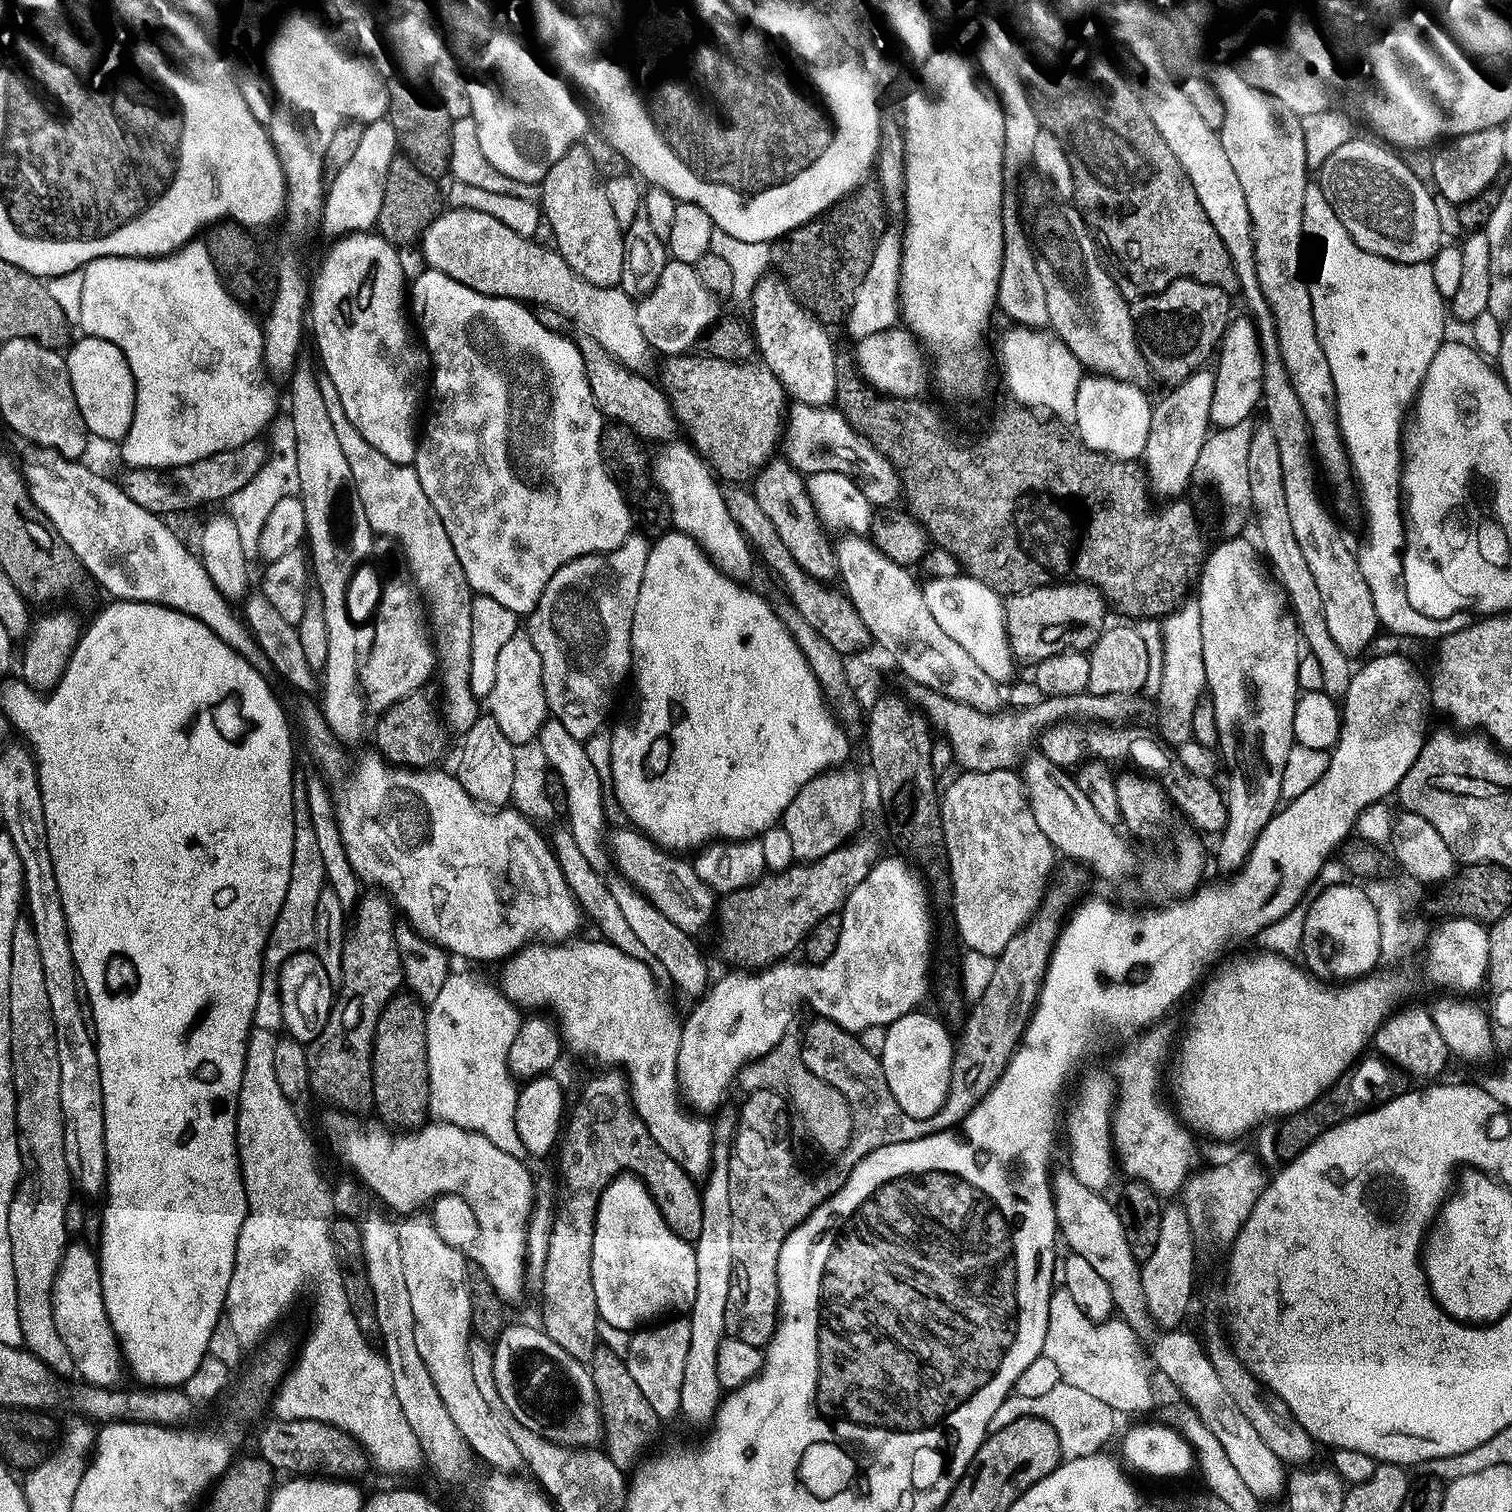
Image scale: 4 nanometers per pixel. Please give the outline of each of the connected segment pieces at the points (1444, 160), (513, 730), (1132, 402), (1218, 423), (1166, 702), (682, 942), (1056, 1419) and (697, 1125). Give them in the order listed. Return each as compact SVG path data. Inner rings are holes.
M1500 127L1478 130L1449 139L1441 143L1431 155L1433 160L1431 187L1438 193L1441 201L1449 200L1452 206L1459 206L1478 198L1495 181L1499 170L1506 162Z
M517 630L498 653L498 667L494 674L494 686L486 698L486 708L498 722L498 727L515 746L537 739L540 727L549 719L548 703L542 686L542 658L534 650L534 642L527 631Z
M1085 375L1078 382L1075 431L1091 452L1107 452L1117 460L1139 461L1144 455L1146 434L1152 417L1153 401L1135 384L1109 376Z
M1246 316L1236 319L1236 317L1229 323L1225 332L1221 337L1218 345L1216 359L1218 358L1218 366L1215 365L1215 386L1211 400L1211 410L1209 421L1215 427L1226 428L1234 424L1242 423L1249 419L1252 414L1252 408L1259 405L1263 392L1261 390L1261 366L1263 360L1260 354L1260 341L1256 332L1255 323Z
M1187 601L1165 617L1162 629L1163 664L1162 680L1156 704L1164 710L1160 720L1159 735L1165 743L1181 746L1191 741L1191 722L1194 706L1205 693L1207 680L1202 662L1202 634L1200 606L1197 601Z
M612 874L606 881L610 894L618 902L622 915L626 917L626 923L630 925L630 930L642 941L642 946L650 950L653 961L664 967L668 980L676 983L688 996L694 996L693 998L704 996L710 987L708 964L704 961L703 954L696 949L696 940L680 930L674 922L670 922L670 919L661 914L630 881L624 880L621 875Z
M1060 1381L1045 1395L1039 1398L1022 1398L1010 1394L994 1412L987 1423L988 1433L997 1433L1011 1422L1022 1417L1034 1417L1046 1423L1058 1436L1060 1457L1063 1461L1074 1461L1077 1458L1097 1455L1106 1445L1114 1432L1116 1413L1106 1403L1091 1397L1076 1386Z
M572 938L567 942L532 942L507 957L502 964L504 969L500 972L500 980L498 979L498 987L500 991L503 992L505 1001L507 1001L509 1005L515 1006L517 1009L519 1009L518 1007L532 1008L528 1010L546 1010L542 1008L552 1008L553 1013L551 1012L551 1015L554 1017L555 1023L558 1025L559 1034L562 1037L563 1043L566 1045L567 1051L575 1054L577 1057L584 1056L589 1052L598 1063L604 1064L600 1066L615 1066L617 1069L622 1070L624 1076L627 1077L627 1084L631 1091L632 1105L636 1108L637 1114L645 1124L646 1130L652 1136L652 1140L657 1149L676 1162L681 1170L683 1170L689 1177L707 1177L708 1169L712 1167L714 1128L711 1123L707 1124L707 1122L704 1121L707 1119L693 1118L691 1115L688 1115L689 1117L684 1116L686 1108L682 1103L682 1097L678 1091L678 1085L676 1082L676 1063L678 1062L678 1042L680 1041L680 1030L682 1027L681 1021L679 1019L676 1021L675 1014L664 1005L664 1000L660 997L659 990L656 989L658 984L652 975L652 970L649 965L638 962L626 954L622 954L622 950L618 950L603 938L595 938L596 940L578 939L579 938Z

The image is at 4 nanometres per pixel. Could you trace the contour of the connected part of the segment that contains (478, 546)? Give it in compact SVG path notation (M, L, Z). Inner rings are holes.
M433 268L424 270L413 284L411 281L410 312L411 315L412 312L416 315L416 320L420 323L424 348L432 359L432 413L424 424L424 436L422 432L419 437L414 461L418 482L422 482L422 490L426 490L430 506L438 510L442 526L446 526L446 534L450 534L450 546L454 546L454 554L462 566L469 589L475 595L498 602L498 606L510 610L516 617L526 618L536 609L541 592L560 567L580 556L613 552L634 532L633 509L624 501L625 493L604 469L600 457L600 435L606 426L606 420L592 397L583 366L583 354L579 352L575 339L546 330L529 305L519 300L475 292Z

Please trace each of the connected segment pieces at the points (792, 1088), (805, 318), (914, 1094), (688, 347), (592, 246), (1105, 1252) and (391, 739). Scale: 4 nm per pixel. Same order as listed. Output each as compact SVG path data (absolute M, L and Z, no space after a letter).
M783 1047L772 1049L767 1055L745 1064L736 1080L746 1092L758 1089L783 1090L791 1109L793 1106L807 1132L822 1151L838 1154L849 1147L854 1116L851 1103L837 1088L814 1076L804 1066L799 1053L785 1050Z
M765 274L757 282L756 290L750 297L752 304L752 320L750 327L756 337L759 359L776 375L778 382L784 387L785 393L795 403L809 404L815 408L831 405L836 399L836 357L838 350L832 346L828 337L829 329L809 314L802 305L792 297L784 281L775 274Z
M913 1010L884 1029L884 1041L879 1059L879 1069L883 1075L886 1092L893 1096L894 1102L910 1118L926 1119L936 1114L946 1102L948 1088L952 1085L952 1058L954 1044L948 1037L948 1032L932 1016L927 1016L924 1010Z
M669 259L658 278L658 286L636 304L638 326L653 353L682 356L691 353L695 349L692 347L701 343L704 333L721 319L720 304L718 297L703 286L693 265Z
M573 146L569 152L562 154L554 166L545 174L540 186L540 207L543 219L550 222L550 230L554 230L556 242L555 251L560 257L586 282L602 288L615 288L622 278L624 265L624 233L614 218L609 200L606 198L604 180L596 173L594 162L590 162L590 154L583 146Z
M1064 1166L1051 1173L1052 1201L1056 1226L1061 1241L1068 1243L1067 1251L1074 1255L1081 1255L1092 1266L1094 1271L1106 1282L1113 1298L1113 1306L1119 1319L1130 1325L1133 1332L1143 1334L1150 1327L1146 1300L1143 1298L1141 1265L1130 1254L1130 1246L1124 1237L1122 1222L1118 1218L1113 1201L1103 1200L1103 1195L1097 1191L1082 1186L1078 1178L1073 1175L1071 1167Z
M413 694L402 698L394 706L379 713L376 724L375 751L389 762L412 769L431 769L439 765L444 751L448 748L449 729L446 727L441 713L424 697L424 694Z

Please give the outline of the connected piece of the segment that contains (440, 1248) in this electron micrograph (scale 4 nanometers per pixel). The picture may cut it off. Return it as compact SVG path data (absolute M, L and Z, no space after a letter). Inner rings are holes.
M412 1214L403 1217L397 1225L396 1237L399 1249L402 1251L402 1270L405 1271L406 1290L410 1299L410 1308L415 1318L415 1334L418 1354L430 1370L434 1386L438 1389L439 1398L446 1408L446 1412L454 1421L454 1426L468 1443L471 1455L489 1464L489 1469L505 1474L516 1474L519 1468L525 1467L522 1454L516 1445L515 1435L504 1429L499 1415L496 1415L486 1405L483 1397L478 1393L469 1364L468 1346L472 1339L472 1319L470 1318L470 1300L467 1283L468 1264L463 1253L450 1246L437 1232L435 1224L429 1217Z

